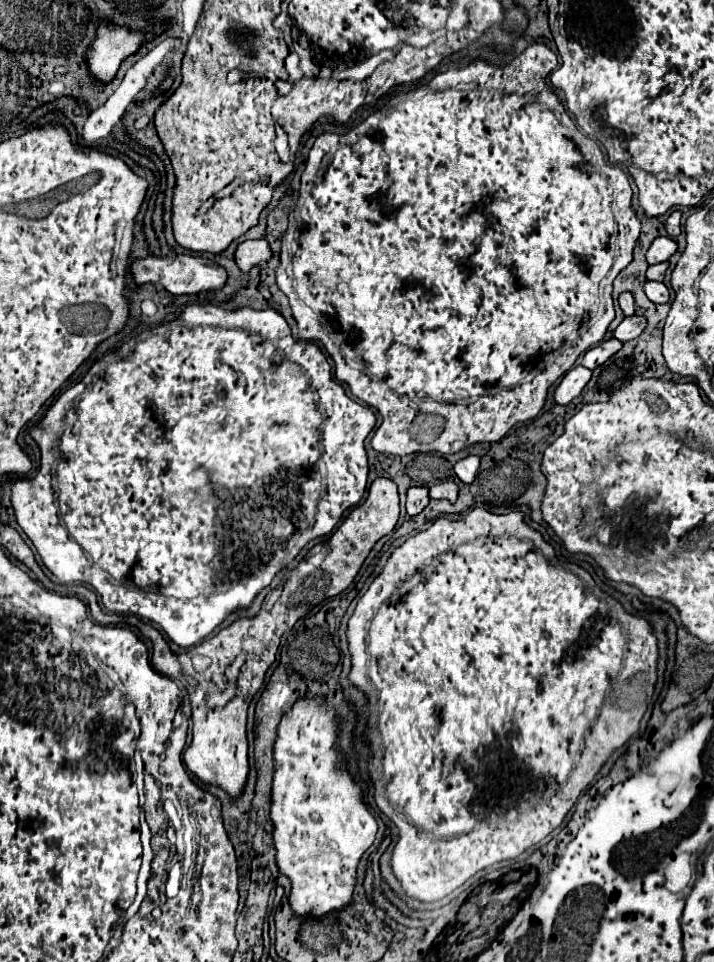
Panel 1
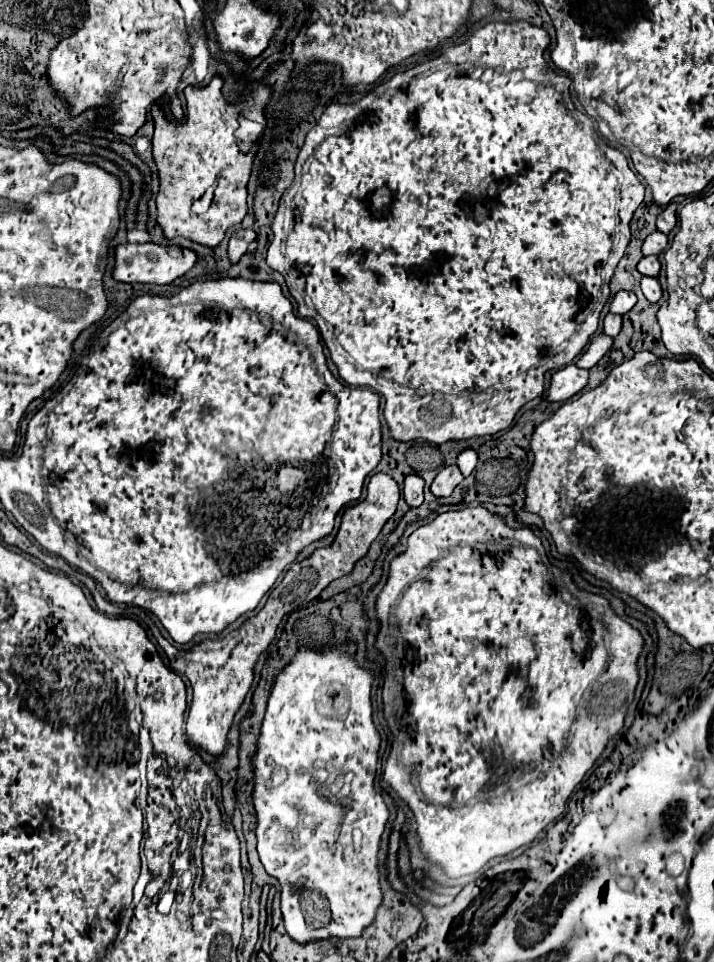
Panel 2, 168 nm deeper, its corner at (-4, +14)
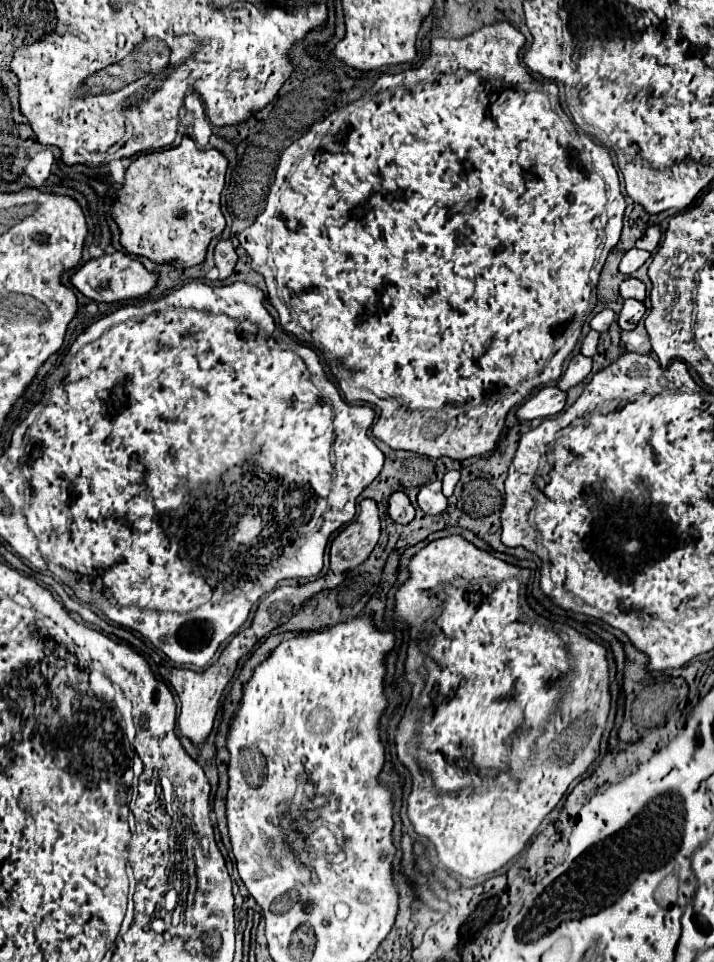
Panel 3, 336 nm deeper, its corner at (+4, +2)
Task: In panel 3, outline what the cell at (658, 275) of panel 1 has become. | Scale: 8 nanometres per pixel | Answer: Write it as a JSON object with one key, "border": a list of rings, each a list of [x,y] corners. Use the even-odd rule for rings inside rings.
{"border":[[[626,278],[622,284],[620,284],[620,296],[624,298],[624,300],[628,300],[628,298],[634,298],[634,300],[644,300],[646,298],[646,286],[640,282],[640,280],[636,280],[636,278]]]}

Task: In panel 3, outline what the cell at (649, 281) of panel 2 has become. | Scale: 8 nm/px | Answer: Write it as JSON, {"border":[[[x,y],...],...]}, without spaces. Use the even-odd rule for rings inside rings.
{"border":[[[624,300],[622,310],[618,312],[618,326],[620,330],[634,330],[638,320],[646,314],[646,308],[642,302],[632,302],[632,300]]]}

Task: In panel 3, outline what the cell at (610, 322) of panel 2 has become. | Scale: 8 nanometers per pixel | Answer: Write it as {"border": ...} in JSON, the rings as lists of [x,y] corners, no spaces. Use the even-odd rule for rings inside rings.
{"border":[[[590,330],[584,340],[582,340],[582,346],[580,346],[580,354],[584,356],[594,356],[596,354],[596,346],[598,346],[598,338],[600,334],[596,334],[594,330]]]}

